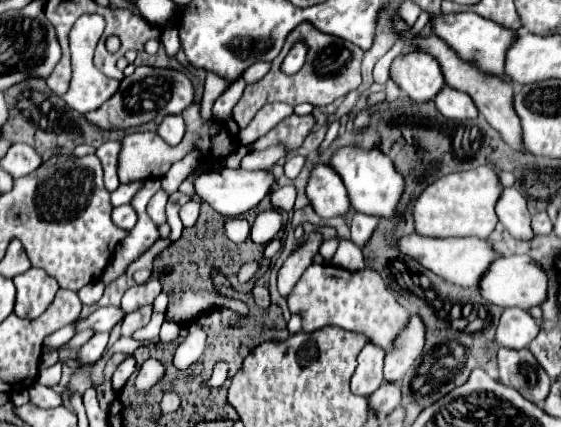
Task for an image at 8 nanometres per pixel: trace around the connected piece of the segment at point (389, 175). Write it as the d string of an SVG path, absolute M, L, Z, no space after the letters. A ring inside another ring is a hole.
M343 146L333 152L327 164L341 176L349 194L349 202L357 212L365 212L369 216L379 216L379 218L393 218L395 206L405 188L405 180L385 154L381 154L377 148L363 150L355 146Z

